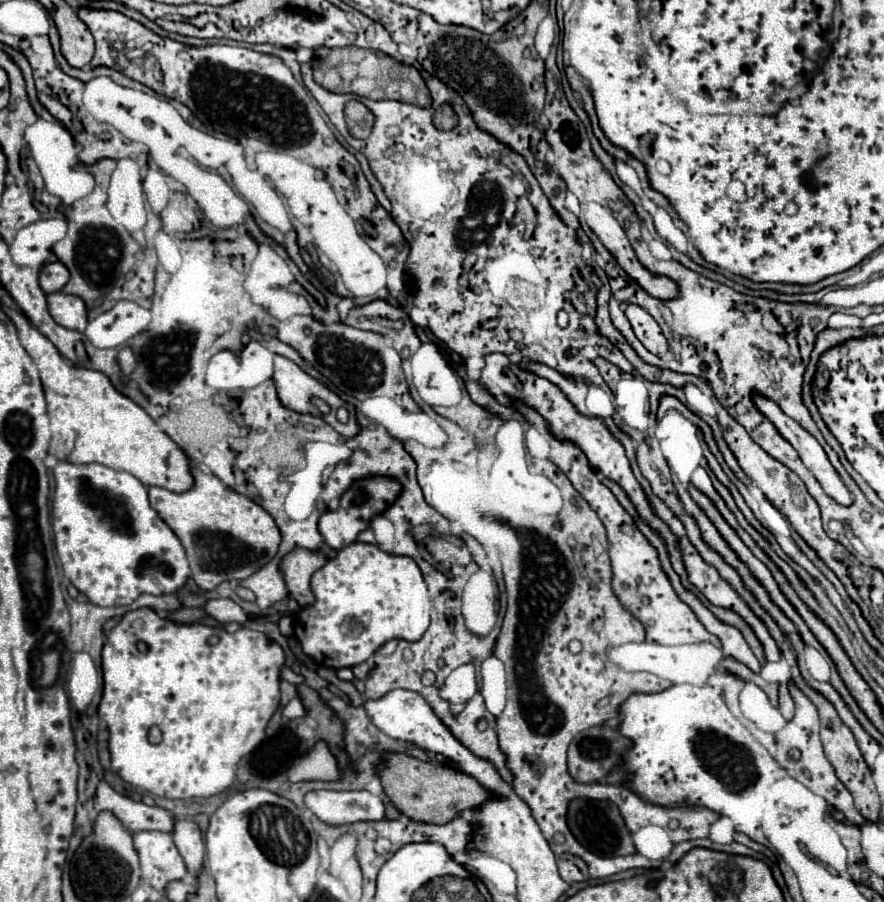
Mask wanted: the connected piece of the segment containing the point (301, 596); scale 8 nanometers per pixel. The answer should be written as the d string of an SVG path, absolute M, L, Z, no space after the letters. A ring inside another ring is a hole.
M296 548L282 560L280 568L284 572L284 580L290 590L290 596L294 596L294 600L302 608L310 606L314 602L314 594L310 590L310 578L326 562L328 562L328 558L324 554L316 554L316 552L304 550L304 548Z

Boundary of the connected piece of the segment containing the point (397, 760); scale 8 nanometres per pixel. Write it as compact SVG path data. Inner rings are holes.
M386 754L386 764L382 764L378 770L382 788L392 804L416 822L448 824L460 812L468 808L474 810L492 796L492 792L482 788L482 784L478 784L472 776L438 762L422 762L408 754Z

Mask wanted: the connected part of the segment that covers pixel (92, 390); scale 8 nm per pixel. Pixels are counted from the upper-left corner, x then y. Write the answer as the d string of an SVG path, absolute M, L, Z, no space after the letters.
M6 306L4 310L18 330L22 348L30 354L34 366L38 368L52 426L48 450L52 456L72 464L98 462L114 470L126 470L148 488L158 486L170 492L188 492L194 486L194 476L190 472L192 462L186 452L166 432L162 432L136 402L120 394L108 376L96 370L68 366L56 346L40 334L26 316Z

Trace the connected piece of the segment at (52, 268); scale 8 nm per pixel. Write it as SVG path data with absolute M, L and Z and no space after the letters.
M62 262L44 264L40 270L40 286L46 294L62 290L68 280L70 280L70 272Z

